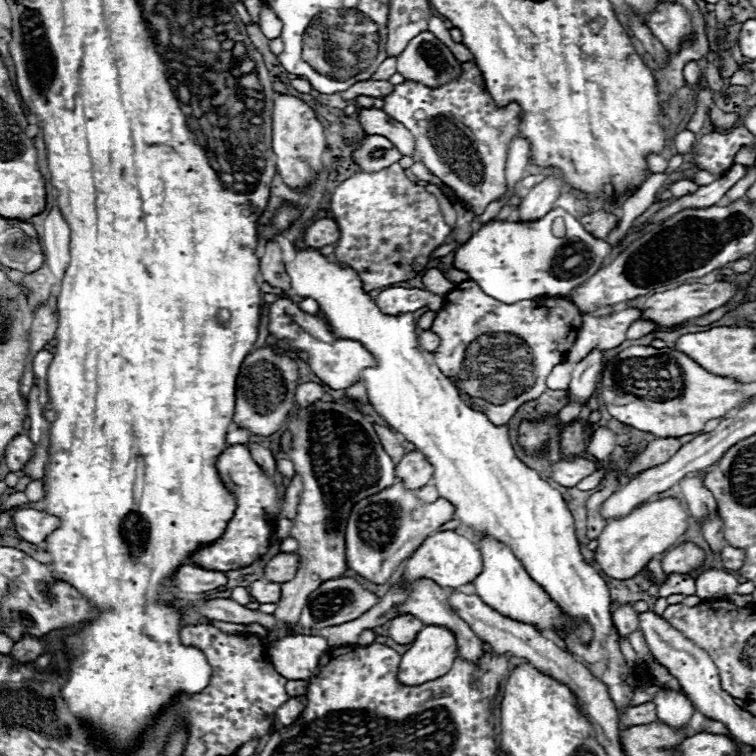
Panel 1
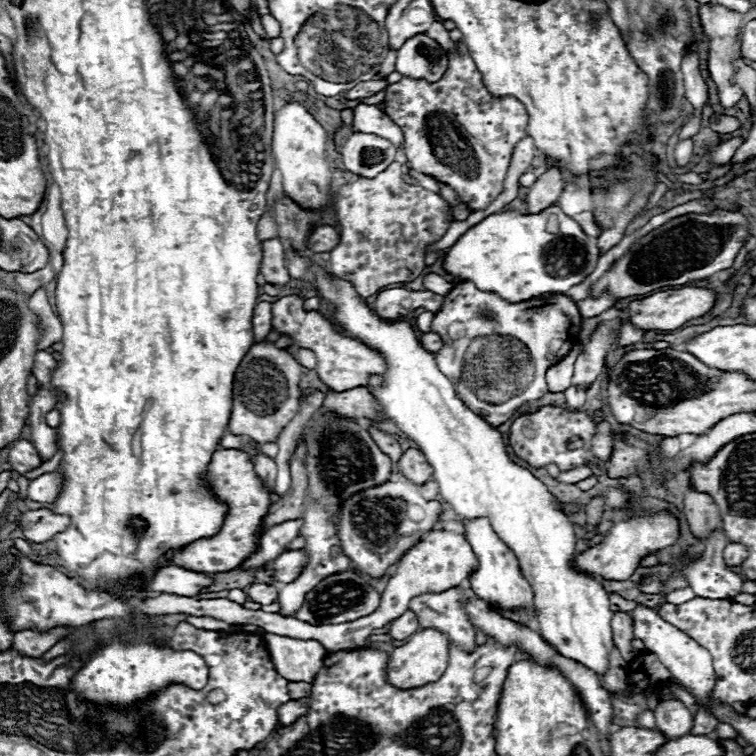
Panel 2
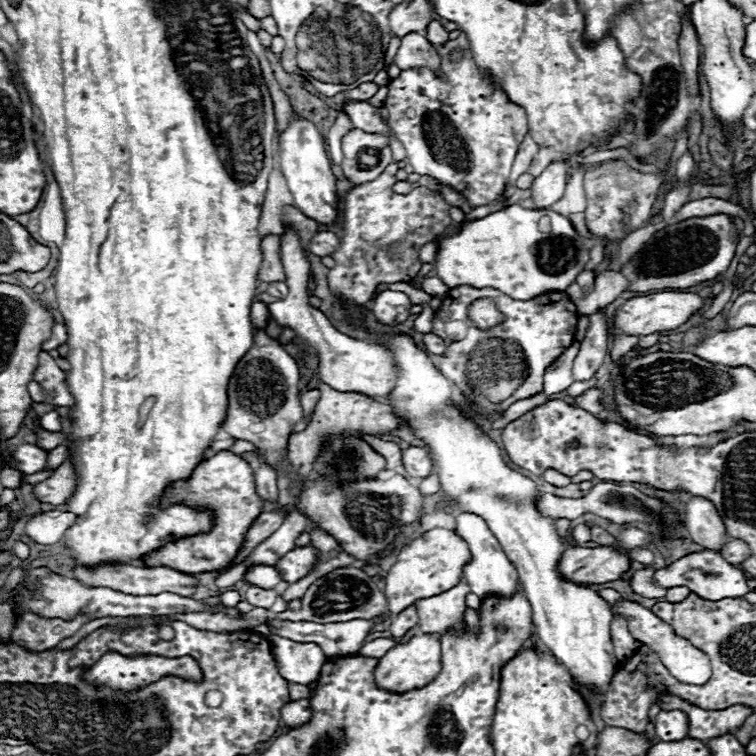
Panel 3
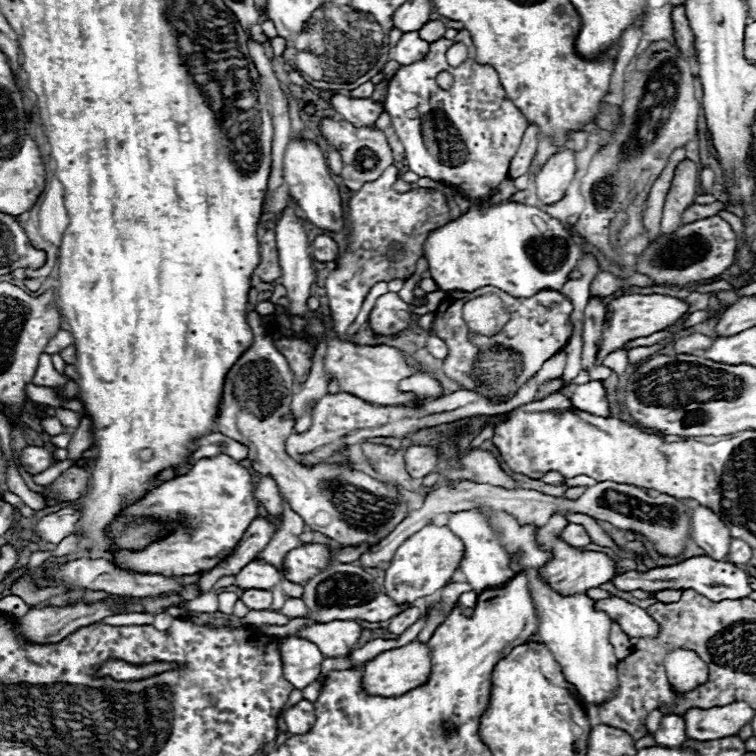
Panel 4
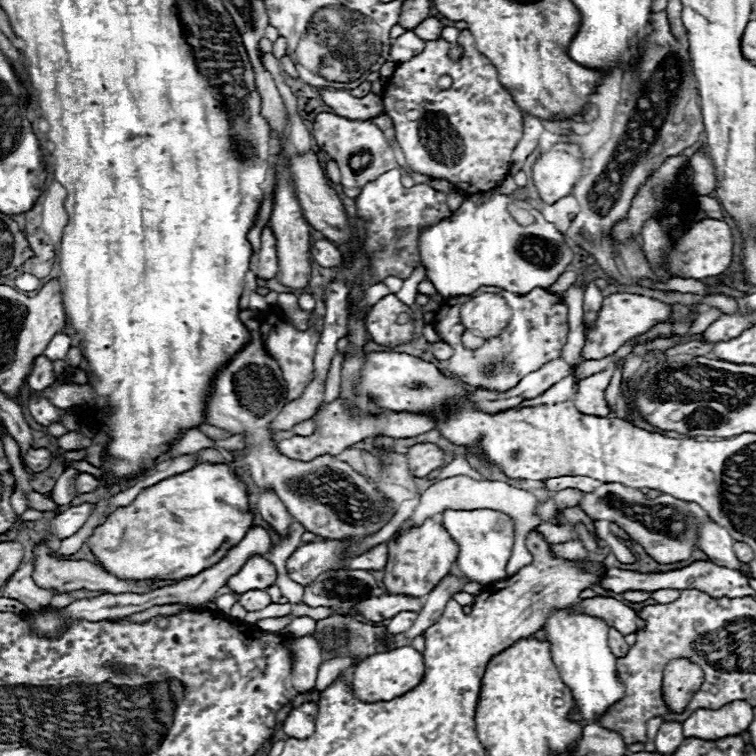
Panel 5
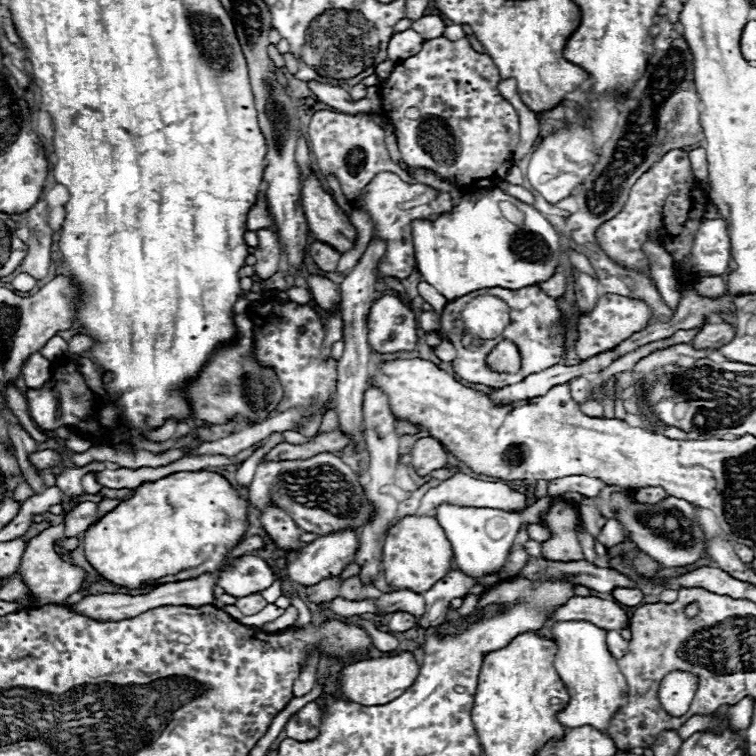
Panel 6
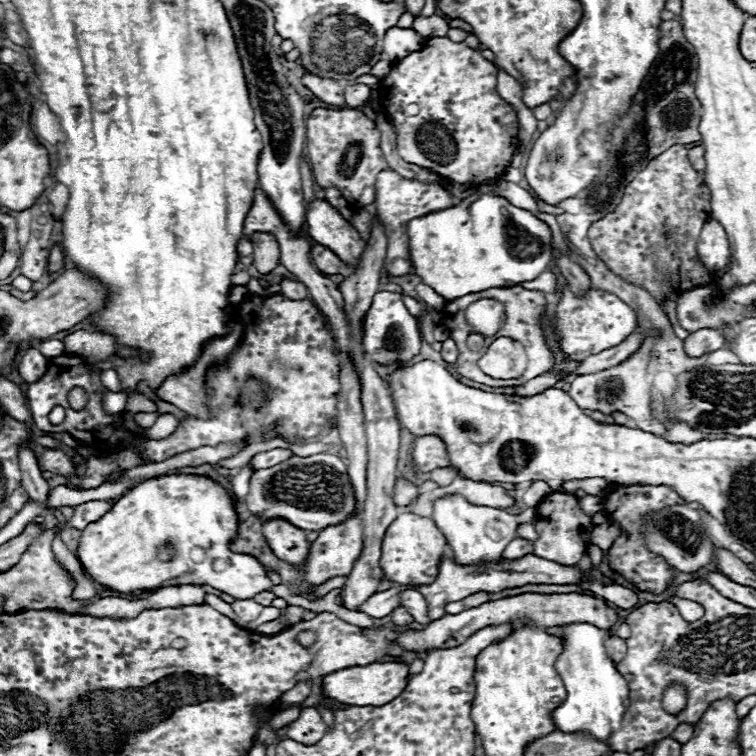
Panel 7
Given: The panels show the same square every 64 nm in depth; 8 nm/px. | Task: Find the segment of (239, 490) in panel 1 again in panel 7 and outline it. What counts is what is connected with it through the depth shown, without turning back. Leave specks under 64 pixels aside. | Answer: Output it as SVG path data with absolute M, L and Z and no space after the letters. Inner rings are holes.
M172 474L146 480L130 488L116 504L96 522L90 522L82 530L78 540L78 560L82 568L102 586L112 592L130 594L138 590L158 590L166 586L168 580L180 578L184 574L196 574L196 584L212 586L220 592L226 592L238 600L252 598L258 592L264 592L272 586L266 578L264 566L248 554L234 554L228 550L230 540L238 532L238 516L234 512L232 498L228 492L204 476L186 476Z

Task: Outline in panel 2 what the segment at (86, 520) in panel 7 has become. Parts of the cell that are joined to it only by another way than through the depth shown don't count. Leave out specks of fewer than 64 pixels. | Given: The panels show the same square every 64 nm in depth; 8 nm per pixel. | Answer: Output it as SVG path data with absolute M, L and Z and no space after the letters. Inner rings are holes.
M34 510L26 512L20 518L24 538L28 542L50 542L58 532L64 532L70 526L70 516L54 514L52 510Z

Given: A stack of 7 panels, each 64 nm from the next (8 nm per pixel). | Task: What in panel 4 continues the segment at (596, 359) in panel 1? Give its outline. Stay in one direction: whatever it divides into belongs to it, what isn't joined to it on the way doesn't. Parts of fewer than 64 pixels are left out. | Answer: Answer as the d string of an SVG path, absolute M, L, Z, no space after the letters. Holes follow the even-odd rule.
M590 298L584 310L584 350L582 368L596 364L596 344L600 342L600 332L604 324L606 304L600 298Z

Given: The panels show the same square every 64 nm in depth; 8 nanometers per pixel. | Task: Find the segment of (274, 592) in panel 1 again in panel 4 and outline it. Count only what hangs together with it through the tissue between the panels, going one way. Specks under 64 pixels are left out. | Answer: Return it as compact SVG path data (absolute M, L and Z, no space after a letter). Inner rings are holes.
M244 590L240 600L250 610L268 610L272 606L272 592L270 590Z

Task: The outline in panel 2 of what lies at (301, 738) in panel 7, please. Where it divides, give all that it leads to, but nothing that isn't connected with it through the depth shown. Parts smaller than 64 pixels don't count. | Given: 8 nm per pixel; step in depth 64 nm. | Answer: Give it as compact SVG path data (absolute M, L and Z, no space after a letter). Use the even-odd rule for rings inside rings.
M300 698L300 700L290 700L286 704L282 704L278 708L278 720L284 726L294 724L300 716L304 716L308 712L308 698Z

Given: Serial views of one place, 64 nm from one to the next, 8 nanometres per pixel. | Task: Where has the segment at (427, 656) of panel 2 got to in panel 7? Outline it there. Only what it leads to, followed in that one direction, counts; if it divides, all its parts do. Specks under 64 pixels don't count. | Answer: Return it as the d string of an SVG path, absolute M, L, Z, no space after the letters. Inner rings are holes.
M376 662L368 666L352 666L336 670L328 676L324 676L322 682L322 694L338 704L348 706L382 706L390 700L394 700L408 684L408 666L402 662Z

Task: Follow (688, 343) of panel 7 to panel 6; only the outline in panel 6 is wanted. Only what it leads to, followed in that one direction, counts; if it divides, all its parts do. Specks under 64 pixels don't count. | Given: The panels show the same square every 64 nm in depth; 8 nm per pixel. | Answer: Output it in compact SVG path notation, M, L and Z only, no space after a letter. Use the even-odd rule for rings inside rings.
M716 322L716 324L706 324L690 342L694 350L716 350L718 346L724 346L726 342L730 342L730 338L734 338L736 328L724 324L724 322Z

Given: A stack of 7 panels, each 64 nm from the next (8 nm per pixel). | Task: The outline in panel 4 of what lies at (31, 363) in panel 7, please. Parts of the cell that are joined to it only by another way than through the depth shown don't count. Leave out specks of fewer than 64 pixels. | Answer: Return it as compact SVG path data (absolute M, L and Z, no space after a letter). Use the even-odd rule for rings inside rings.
M42 354L42 356L40 356L36 374L34 374L34 378L32 378L32 384L36 384L36 386L50 386L50 388L56 388L56 386L66 384L66 378L60 376L60 374L54 370L52 360L50 360L50 354Z

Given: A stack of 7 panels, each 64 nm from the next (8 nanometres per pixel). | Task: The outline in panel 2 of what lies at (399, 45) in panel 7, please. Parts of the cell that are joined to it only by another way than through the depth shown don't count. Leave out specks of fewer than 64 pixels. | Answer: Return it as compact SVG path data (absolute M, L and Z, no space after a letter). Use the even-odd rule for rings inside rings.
M416 34L408 38L396 56L396 70L402 76L424 78L428 82L436 82L446 72L446 54L436 44L436 40L426 34Z

